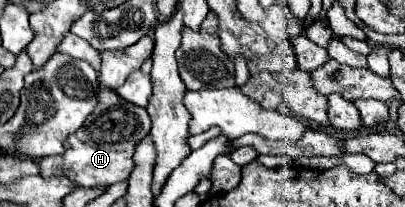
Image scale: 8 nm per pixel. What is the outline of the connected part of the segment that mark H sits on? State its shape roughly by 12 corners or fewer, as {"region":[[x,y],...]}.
{"region":[[99,92],[43,178],[77,188],[125,182],[151,130],[145,108]]}

